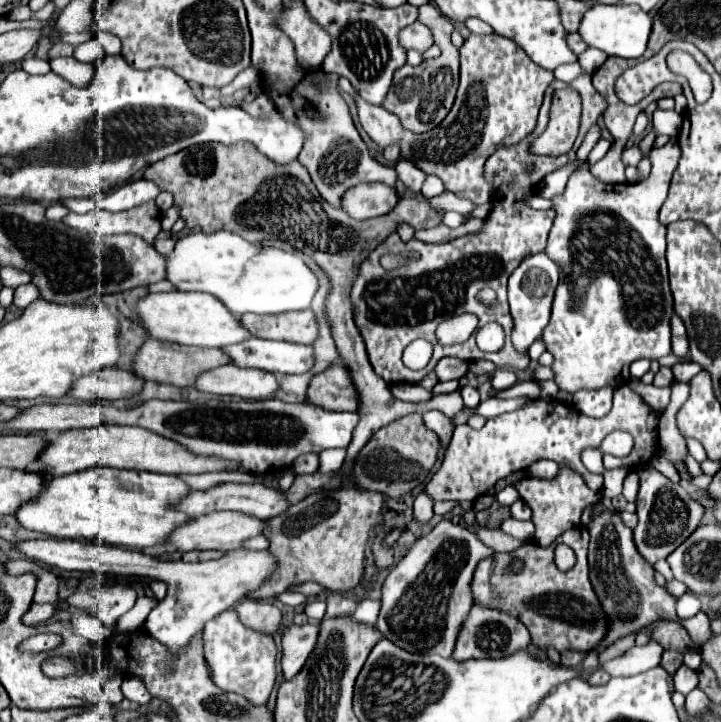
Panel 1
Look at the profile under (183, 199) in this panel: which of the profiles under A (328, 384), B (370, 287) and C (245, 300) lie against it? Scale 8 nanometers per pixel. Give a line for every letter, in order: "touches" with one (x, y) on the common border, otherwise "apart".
A: touches (353, 383)
B: touches (355, 320)
C: touches (227, 231)

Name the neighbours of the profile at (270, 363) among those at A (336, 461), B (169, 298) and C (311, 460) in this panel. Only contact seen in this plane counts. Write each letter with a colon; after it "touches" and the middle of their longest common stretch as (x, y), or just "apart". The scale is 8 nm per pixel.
A: apart
B: touches (236, 343)
C: apart

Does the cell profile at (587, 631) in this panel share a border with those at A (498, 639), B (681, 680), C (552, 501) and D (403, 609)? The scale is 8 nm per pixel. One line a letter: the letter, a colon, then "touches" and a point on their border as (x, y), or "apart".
A: touches (511, 615)
B: apart
C: touches (556, 539)
D: touches (474, 574)

